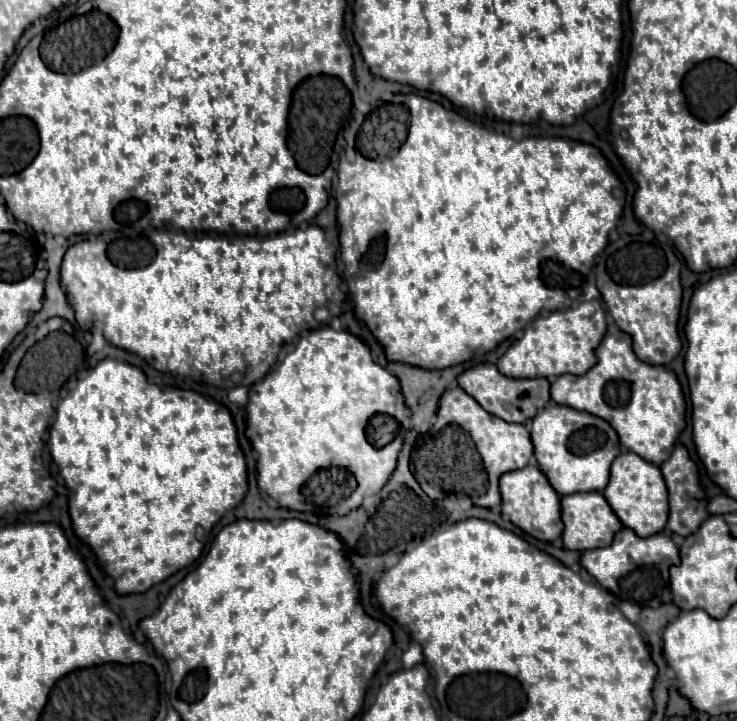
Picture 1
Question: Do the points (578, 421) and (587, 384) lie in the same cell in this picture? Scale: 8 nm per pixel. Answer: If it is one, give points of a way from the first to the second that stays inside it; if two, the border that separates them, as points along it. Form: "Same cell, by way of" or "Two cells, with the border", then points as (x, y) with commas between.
Two cells, with the border (551, 401), (571, 406), (582, 412), (589, 412), (606, 420), (618, 433), (623, 449)

